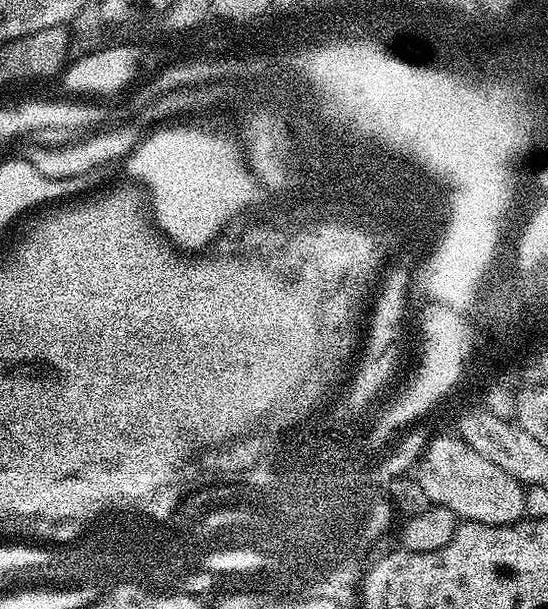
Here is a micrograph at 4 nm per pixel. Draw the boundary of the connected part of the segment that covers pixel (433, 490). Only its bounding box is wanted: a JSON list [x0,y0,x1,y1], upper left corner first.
[415,434,525,527]

